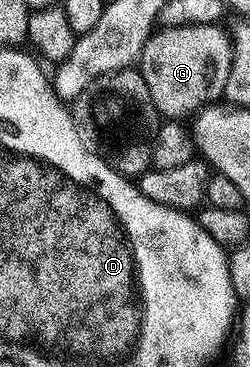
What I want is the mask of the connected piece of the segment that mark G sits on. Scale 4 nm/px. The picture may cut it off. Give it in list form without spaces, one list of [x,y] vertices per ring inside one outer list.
[[[211,23],[161,27],[143,45],[139,73],[147,85],[148,102],[165,121],[185,121],[210,102],[213,86],[224,84],[229,72],[231,39]]]

